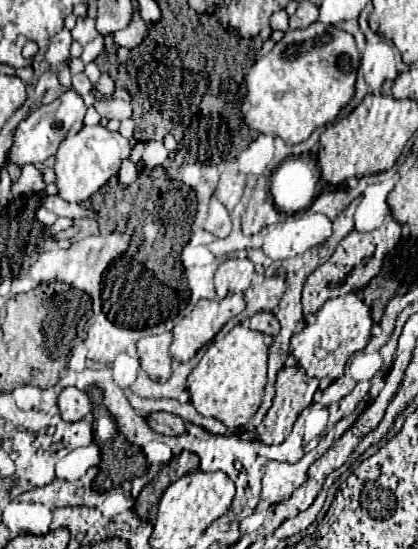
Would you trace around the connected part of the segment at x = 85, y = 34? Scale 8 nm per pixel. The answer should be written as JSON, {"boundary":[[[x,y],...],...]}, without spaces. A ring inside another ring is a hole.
{"boundary":[[[78,16],[78,22],[76,22],[74,30],[72,30],[72,38],[74,38],[76,42],[80,42],[82,46],[86,46],[86,44],[88,44],[90,40],[94,40],[98,34],[100,34],[100,32],[96,30],[92,18],[80,18],[80,16]]]}

